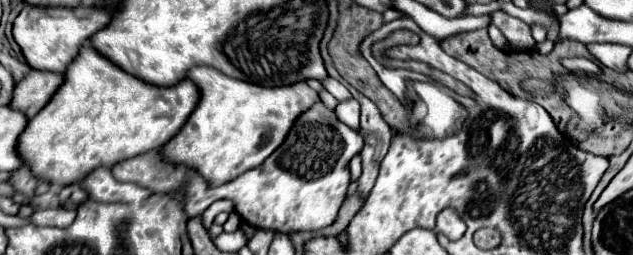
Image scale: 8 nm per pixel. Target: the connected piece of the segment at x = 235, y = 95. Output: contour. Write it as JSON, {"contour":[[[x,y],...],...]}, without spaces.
{"contour":[[[193,67],[187,73],[187,79],[197,83],[197,109],[189,115],[179,133],[163,145],[165,149],[161,149],[161,157],[169,163],[197,169],[209,187],[225,185],[245,171],[259,167],[283,143],[295,117],[313,105],[313,101],[319,101],[317,91],[307,83],[263,89],[245,81],[233,81],[215,69],[205,67]]]}

